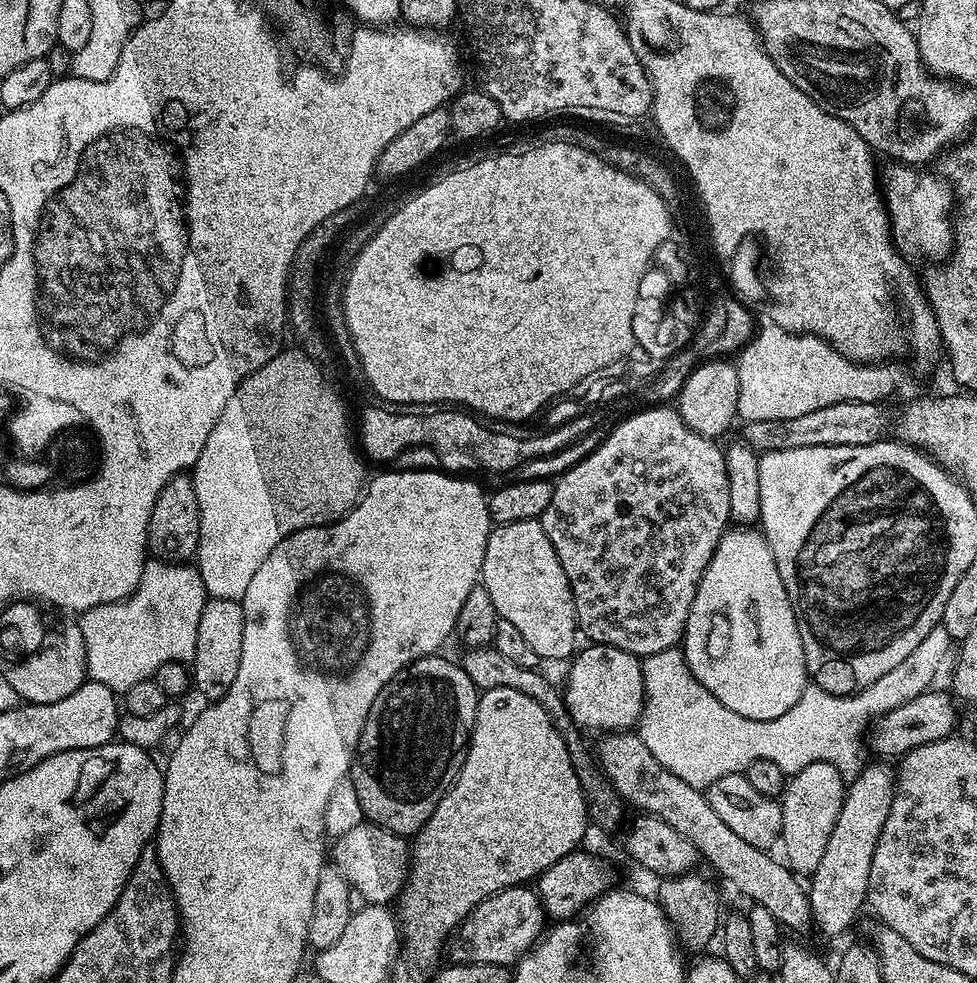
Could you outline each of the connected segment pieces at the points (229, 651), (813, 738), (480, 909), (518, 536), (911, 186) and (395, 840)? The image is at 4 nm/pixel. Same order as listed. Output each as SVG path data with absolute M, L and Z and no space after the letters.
M205 599L202 618L198 622L198 642L194 658L190 661L190 671L195 691L205 696L205 701L220 700L230 690L234 677L238 675L238 662L242 662L242 630L244 629L244 606L239 600Z
M943 623L936 624L934 630L924 634L922 642L918 642L918 646L910 654L910 658L900 659L899 664L893 664L888 674L882 674L882 678L878 678L878 682L874 682L870 686L862 688L860 692L853 693L852 696L835 696L830 694L827 688L819 688L814 683L809 683L807 688L802 690L802 698L798 698L798 702L794 702L794 706L790 706L790 710L786 710L786 714L778 714L778 718L770 718L769 720L755 720L754 718L746 718L742 714L734 714L734 710L730 710L726 706L722 706L722 702L718 702L718 698L714 698L714 694L710 694L710 690L706 690L702 686L702 682L698 682L698 678L694 678L694 674L690 670L690 666L686 662L683 651L679 647L670 650L662 650L658 654L650 654L643 657L644 666L644 712L640 716L638 725L638 734L646 742L650 754L654 754L654 758L658 758L658 762L662 766L666 766L666 770L670 770L670 774L678 774L678 778L682 778L682 782L690 782L690 786L704 790L709 784L718 782L718 778L729 776L735 772L741 774L747 773L750 762L758 762L759 760L769 760L774 762L774 766L778 766L778 770L782 770L785 774L800 772L806 766L810 766L814 762L826 762L832 764L839 770L841 776L845 778L855 778L859 775L861 768L865 767L864 748L866 752L866 733L869 731L870 725L879 720L890 710L894 710L898 706L902 706L906 702L910 702L910 698L918 698L918 694L929 691L933 687L932 684L936 680L936 675L944 668L944 663L948 660L948 655L954 652L954 641L952 636L946 631Z
M517 886L487 896L460 925L460 945L456 948L455 959L460 962L467 961L469 964L515 965L544 935L544 920L546 921L544 904L535 887Z
M539 520L510 522L493 527L486 542L486 554L480 567L480 580L486 594L490 594L490 602L494 602L497 617L514 625L525 636L528 645L540 655L541 661L564 659L567 661L577 651L578 629L570 582L566 578L566 570L562 570L562 562L558 562L558 554L554 554L554 546L550 542L550 538L546 538L546 530L542 530Z
M899 162L887 165L889 168L882 172L882 199L888 210L888 220L892 223L892 243L906 258L925 256L928 260L943 262L948 259L952 250L952 226L954 223L954 197L952 188L947 180L939 175L931 176L928 170L909 166Z
M371 822L354 826L354 830L335 837L330 850L339 860L340 868L344 869L344 878L349 888L361 893L366 904L391 905L399 897L405 882L408 881L409 841Z

